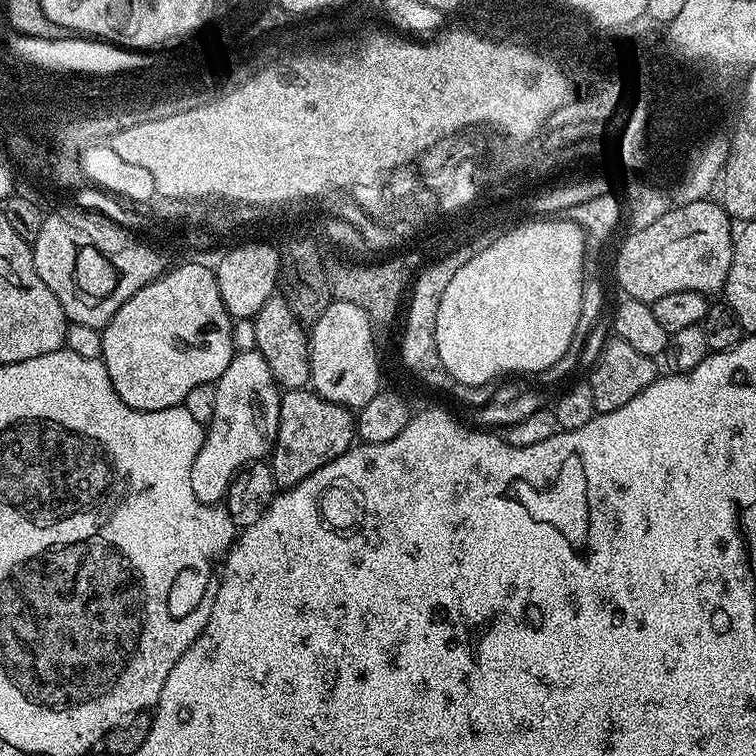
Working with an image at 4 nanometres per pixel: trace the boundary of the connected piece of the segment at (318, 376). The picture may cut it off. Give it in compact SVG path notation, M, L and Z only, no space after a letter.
M333 300L322 310L322 318L311 325L308 338L310 388L324 400L349 410L359 410L382 390L380 360L376 357L376 340L372 337L374 322L354 302Z

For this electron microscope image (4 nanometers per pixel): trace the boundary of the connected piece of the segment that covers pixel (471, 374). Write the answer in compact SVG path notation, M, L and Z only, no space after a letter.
M566 219L560 226L555 222L536 222L531 226L518 226L517 229L511 230L510 234L499 238L492 248L482 250L476 257L469 257L466 266L462 266L446 286L445 293L442 294L437 306L436 349L440 359L439 367L444 368L458 383L468 384L478 389L482 384L511 377L513 375L511 372L539 374L542 370L546 370L546 366L554 366L554 362L558 362L558 358L566 354L566 346L570 346L570 338L574 338L574 330L578 326L578 318L582 310L582 290L585 281L584 232L579 225Z

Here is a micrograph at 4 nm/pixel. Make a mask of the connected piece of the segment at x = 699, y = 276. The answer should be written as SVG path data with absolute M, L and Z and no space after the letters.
M705 198L698 202L690 202L689 204L681 203L680 208L672 208L664 210L656 220L646 226L645 229L629 231L629 236L620 244L620 249L616 252L616 280L620 283L620 288L624 291L623 295L630 300L641 300L647 304L652 304L658 298L662 298L665 294L674 294L678 290L694 290L695 292L703 292L705 294L719 293L723 289L726 282L726 274L730 274L730 258L732 257L732 241L734 239L734 228L730 223L730 217L723 207L712 198Z

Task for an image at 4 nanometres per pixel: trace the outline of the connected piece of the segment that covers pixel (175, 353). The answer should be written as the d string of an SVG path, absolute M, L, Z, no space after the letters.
M180 264L177 268L169 267L164 275L159 276L154 282L142 286L142 290L138 290L138 294L126 298L126 302L122 302L122 306L118 306L118 314L114 314L114 318L110 318L110 322L100 332L100 341L102 342L100 359L104 361L106 374L110 374L110 382L118 394L118 398L122 398L122 402L126 402L126 406L130 406L139 412L179 408L183 405L186 394L190 394L190 390L194 390L194 386L213 383L224 373L226 366L230 366L234 355L232 327L234 327L232 315L222 306L222 294L218 294L215 271L209 265L207 268L204 264Z

